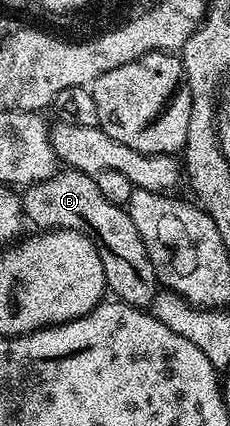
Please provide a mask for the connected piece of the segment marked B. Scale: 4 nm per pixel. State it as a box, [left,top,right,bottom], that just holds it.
[19,169,159,308]

